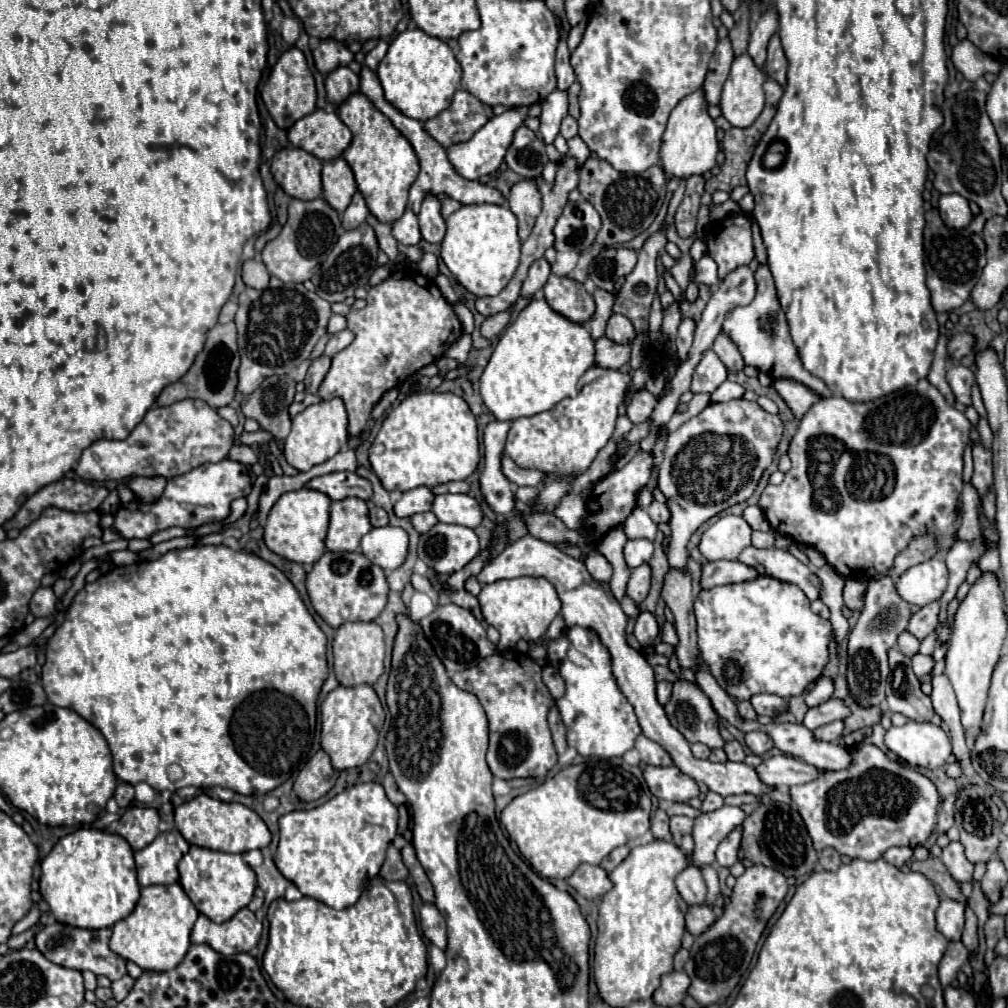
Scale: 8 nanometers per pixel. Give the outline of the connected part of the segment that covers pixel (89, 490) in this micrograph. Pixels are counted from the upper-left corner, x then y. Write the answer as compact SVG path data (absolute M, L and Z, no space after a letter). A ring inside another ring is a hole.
M59 479L51 485L45 485L35 495L31 495L17 511L17 515L11 517L3 527L7 531L25 529L47 507L61 507L75 513L95 511L107 495L109 495L107 487L95 487L95 485L83 483L81 479Z

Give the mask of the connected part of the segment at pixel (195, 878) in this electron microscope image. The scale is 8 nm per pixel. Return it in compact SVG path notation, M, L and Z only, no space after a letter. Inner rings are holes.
M193 845L187 855L183 855L179 863L181 871L181 885L187 891L189 899L197 907L199 913L207 915L215 923L223 923L235 915L235 911L243 909L249 905L253 899L253 891L257 887L255 873L253 869L241 859L241 855L233 853L223 853L223 851L213 851L205 847Z

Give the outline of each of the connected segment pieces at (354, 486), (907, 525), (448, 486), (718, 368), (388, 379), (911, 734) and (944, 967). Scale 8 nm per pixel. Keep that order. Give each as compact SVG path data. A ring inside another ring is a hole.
M339 471L339 473L315 477L307 487L329 495L333 501L345 499L345 497L359 497L369 501L373 495L371 481L367 481L365 477L359 477L353 471Z
M927 379L871 403L849 403L843 397L819 399L805 413L789 445L791 469L785 473L781 485L767 485L763 489L759 507L775 533L815 547L847 579L865 579L875 571L889 569L893 557L915 535L925 531L937 535L939 551L945 553L953 545L961 523L955 507L961 505L963 449L969 441L969 427L969 419L947 405ZM815 471L833 471L829 481L835 491L815 491Z
M449 481L443 485L435 485L431 491L435 495L439 495L439 493L467 493L469 485L467 485L467 481Z
M707 349L703 353L703 359L693 371L691 393L713 393L725 379L727 379L727 369L719 361L719 357L711 349Z
M395 271L383 283L371 287L365 301L367 305L363 309L347 313L347 327L355 333L355 339L333 357L331 369L319 387L321 399L343 399L351 435L357 435L365 427L373 405L385 391L401 385L409 375L443 357L463 335L453 305L445 301L435 281L419 271Z
M907 721L901 727L891 725L885 733L885 745L913 767L939 769L951 755L949 735L933 723Z
M949 943L941 963L939 963L939 979L941 979L941 985L947 987L959 973L961 965L969 959L969 951L963 947L963 943Z

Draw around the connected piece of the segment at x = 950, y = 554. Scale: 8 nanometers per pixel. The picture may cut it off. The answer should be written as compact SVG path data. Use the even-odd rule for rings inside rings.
M957 541L947 553L945 553L945 563L949 567L949 585L945 595L939 599L941 601L941 615L939 621L943 623L945 619L945 611L947 611L947 603L955 597L959 585L965 581L969 567L981 559L981 555L985 553L985 543L983 541Z

